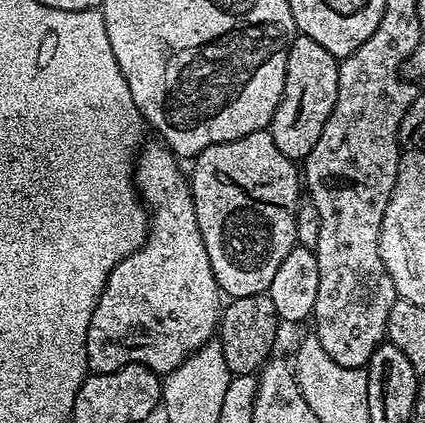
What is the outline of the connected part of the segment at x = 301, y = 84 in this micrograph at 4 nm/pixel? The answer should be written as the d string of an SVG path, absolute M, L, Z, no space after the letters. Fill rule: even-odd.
M304 36L294 38L287 56L283 96L275 108L273 121L267 127L283 156L303 160L311 148L315 148L315 140L319 140L323 124L327 124L327 116L331 116L331 108L335 108L339 88L338 65L338 59L327 52L323 44L315 44L315 40Z

